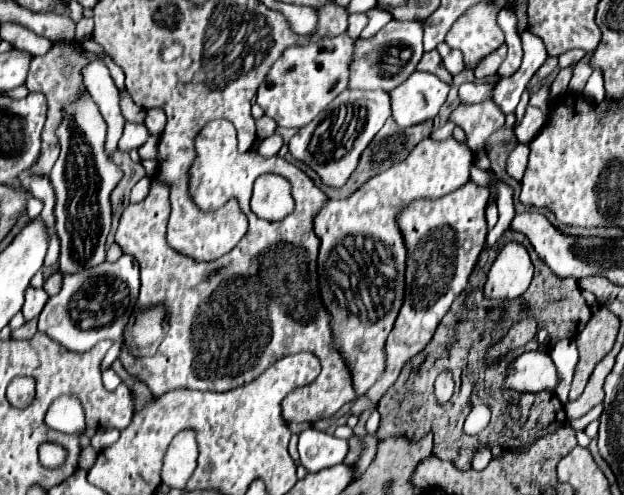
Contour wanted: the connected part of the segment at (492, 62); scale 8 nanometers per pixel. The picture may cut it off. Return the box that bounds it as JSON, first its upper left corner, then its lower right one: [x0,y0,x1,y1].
[475,44,507,80]

